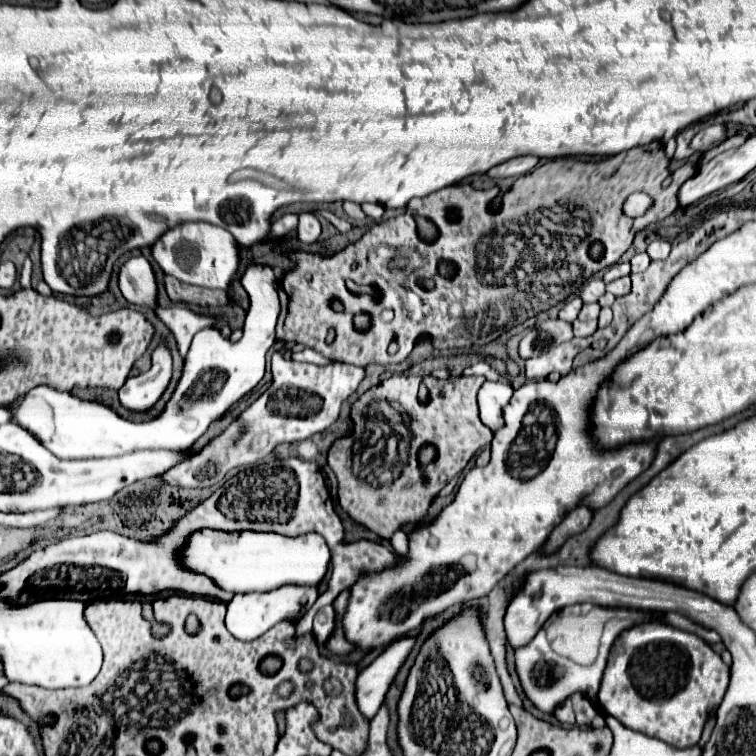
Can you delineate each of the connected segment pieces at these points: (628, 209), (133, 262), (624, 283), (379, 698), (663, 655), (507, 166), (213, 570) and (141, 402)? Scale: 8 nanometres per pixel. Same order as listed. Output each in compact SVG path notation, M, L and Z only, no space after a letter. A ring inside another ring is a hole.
M632 193L626 201L624 201L624 213L628 217L640 217L648 211L648 207L652 205L652 199L646 193Z
M132 257L124 263L118 275L118 285L128 303L156 309L158 285L156 275L146 257Z
M622 277L622 279L616 279L616 281L608 283L608 285L606 285L606 291L614 293L616 297L626 295L626 293L630 291L630 277Z
M404 637L394 641L390 647L386 647L360 675L356 681L356 701L360 711L372 719L380 705L384 703L384 697L398 673L398 669L408 659L412 647L416 643L416 637Z
M658 620L626 631L620 643L626 653L610 655L598 703L628 729L656 737L676 749L694 747L706 721L724 699L730 683L730 667L694 633Z
M516 157L516 159L510 159L510 161L504 161L496 167L492 167L488 171L488 177L492 179L504 179L504 177L520 177L520 175L526 175L530 173L538 163L538 157Z
M200 529L194 531L186 545L178 551L178 561L184 569L206 575L216 587L228 593L252 593L272 591L282 585L314 585L324 579L330 563L330 549L324 537L316 533L304 533L288 537L280 533L256 533L256 531L220 531Z
M162 341L152 351L150 371L126 379L126 383L122 385L120 389L122 405L132 411L144 411L152 407L168 387L170 377L172 377L172 355L168 345Z

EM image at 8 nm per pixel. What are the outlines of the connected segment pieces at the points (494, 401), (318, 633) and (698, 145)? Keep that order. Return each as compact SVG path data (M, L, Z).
M486 381L478 391L478 405L480 405L480 419L492 431L500 429L504 423L502 409L508 405L514 389L508 383L492 383Z
M324 605L316 617L314 617L314 637L316 641L322 645L328 641L328 637L332 635L332 631L336 629L336 613L334 613L334 607L332 605Z
M714 123L714 125L710 125L710 127L706 127L706 129L702 129L694 135L694 139L690 141L690 149L698 151L698 153L704 153L704 151L716 147L718 143L722 143L724 135L726 135L724 125Z

